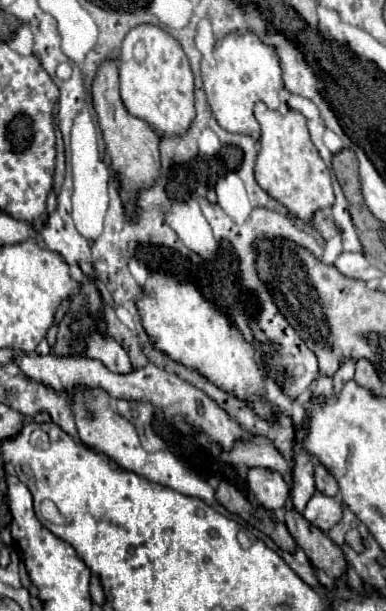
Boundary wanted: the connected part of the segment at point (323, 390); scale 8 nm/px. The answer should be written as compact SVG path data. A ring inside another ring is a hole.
M320 374L318 376L318 384L316 384L316 390L314 390L314 396L324 396L324 398L330 398L332 394L332 378Z

